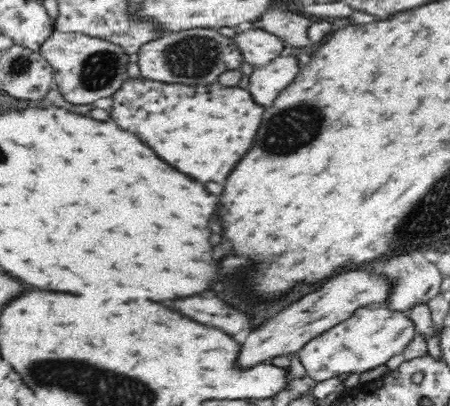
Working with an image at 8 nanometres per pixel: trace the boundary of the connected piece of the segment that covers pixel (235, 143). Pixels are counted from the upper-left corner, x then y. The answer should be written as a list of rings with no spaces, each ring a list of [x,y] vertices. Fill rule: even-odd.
[[[129,80],[113,95],[113,104],[109,110],[110,117],[120,128],[134,132],[140,140],[144,140],[162,160],[176,166],[180,172],[194,176],[202,182],[218,182],[224,184],[226,178],[232,174],[236,164],[248,154],[254,146],[264,106],[254,102],[249,90],[240,87],[222,87],[220,84],[193,85],[165,84],[154,80]]]

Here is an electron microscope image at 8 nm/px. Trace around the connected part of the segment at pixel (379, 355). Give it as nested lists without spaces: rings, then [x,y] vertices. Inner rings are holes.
[[[369,306],[354,312],[354,316],[334,326],[331,330],[315,336],[298,352],[300,361],[310,377],[316,382],[338,376],[366,374],[406,350],[414,340],[417,327],[407,312],[396,312],[380,306]]]

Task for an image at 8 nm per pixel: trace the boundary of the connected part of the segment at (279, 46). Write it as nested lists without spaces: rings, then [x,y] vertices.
[[[254,26],[236,34],[233,41],[243,60],[253,67],[266,66],[271,60],[280,56],[284,48],[283,40],[263,28]]]

